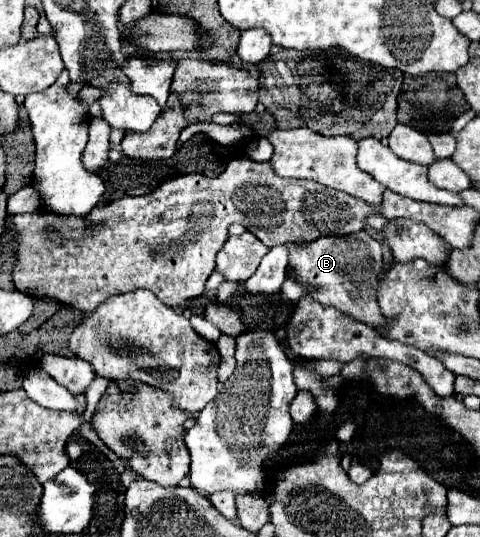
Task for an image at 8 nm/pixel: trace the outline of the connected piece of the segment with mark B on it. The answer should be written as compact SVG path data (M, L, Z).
M366 231L340 237L320 237L306 247L292 245L290 267L294 269L296 281L312 283L318 287L318 291L312 291L310 295L316 297L322 305L334 305L336 309L370 327L382 327L386 323L376 301L376 289L384 269L384 245L370 237Z

